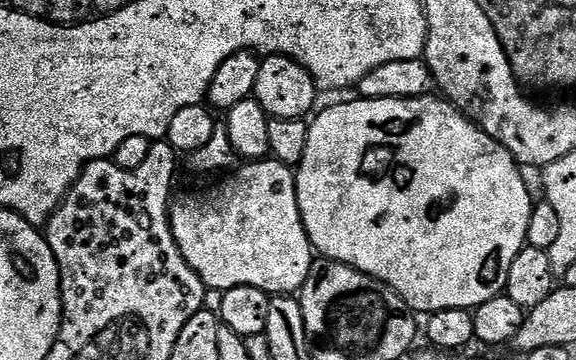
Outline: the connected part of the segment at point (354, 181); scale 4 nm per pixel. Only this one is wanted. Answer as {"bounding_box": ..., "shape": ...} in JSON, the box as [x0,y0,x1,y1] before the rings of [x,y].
{"bounding_box":[296,97,534,316],"shape":[[[441,97],[393,98],[392,100],[358,98],[353,101],[338,102],[327,110],[319,109],[313,115],[314,122],[309,123],[308,148],[304,148],[304,160],[296,167],[296,177],[298,207],[302,213],[306,235],[310,237],[310,245],[323,259],[354,266],[360,273],[372,276],[377,282],[383,282],[386,286],[391,286],[409,304],[411,310],[415,312],[423,310],[423,315],[426,316],[444,308],[473,311],[480,304],[499,297],[506,289],[508,268],[512,268],[512,260],[516,260],[523,246],[527,245],[528,220],[534,211],[534,202],[532,197],[530,198],[530,190],[526,187],[525,180],[522,179],[523,171],[520,169],[519,162],[499,142],[492,140],[492,136],[485,134],[462,111]]]}

